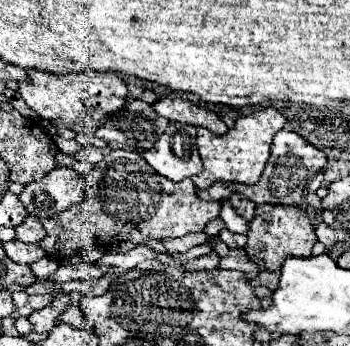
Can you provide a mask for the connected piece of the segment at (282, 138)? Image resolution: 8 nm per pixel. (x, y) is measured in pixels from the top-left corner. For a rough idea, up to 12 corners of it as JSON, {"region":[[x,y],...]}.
{"region":[[280,130],[254,185],[214,183],[202,200],[238,192],[254,204],[300,206],[328,164],[322,150]]}

